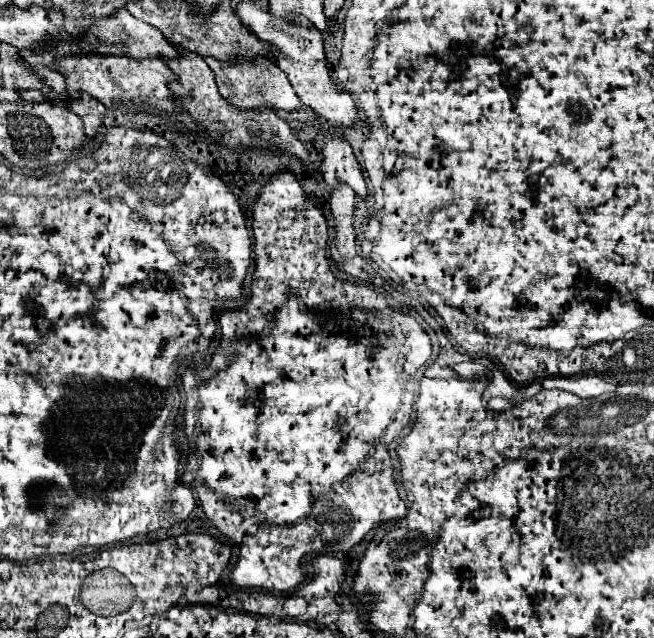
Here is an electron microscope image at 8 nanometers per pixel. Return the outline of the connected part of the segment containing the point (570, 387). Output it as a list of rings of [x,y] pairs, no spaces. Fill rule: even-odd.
[[[583,375],[579,379],[575,379],[575,377],[551,377],[551,379],[545,379],[541,385],[545,389],[561,389],[561,391],[575,393],[583,399],[599,397],[599,395],[613,392],[617,388],[617,383],[601,379],[599,375]]]

